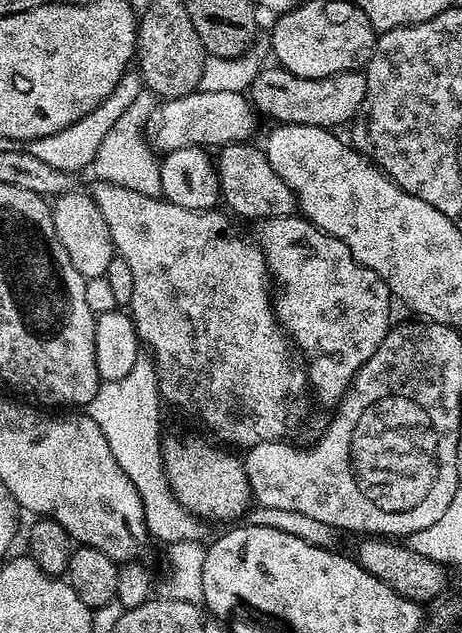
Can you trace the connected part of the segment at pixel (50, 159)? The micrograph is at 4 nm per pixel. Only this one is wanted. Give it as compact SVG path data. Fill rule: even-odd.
M128 69L121 77L121 81L117 81L117 85L113 85L113 93L109 93L109 97L105 97L105 101L101 101L101 105L97 105L97 109L93 109L93 113L81 117L81 121L77 121L49 137L22 140L17 149L21 153L30 153L33 157L38 157L40 161L45 161L45 165L53 165L53 169L61 169L68 173L83 171L86 167L88 170L94 164L97 149L101 149L101 141L105 141L109 129L113 129L113 125L117 125L117 121L125 113L125 109L129 109L129 105L133 105L133 101L137 101L137 97L143 90L145 88L138 70Z

